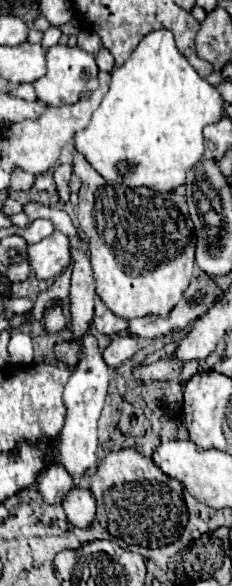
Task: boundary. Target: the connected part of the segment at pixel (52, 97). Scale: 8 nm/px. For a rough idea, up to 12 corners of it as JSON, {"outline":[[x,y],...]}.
{"outline":[[46,51],[48,73],[34,81],[46,105],[72,105],[98,87],[94,55]]}

